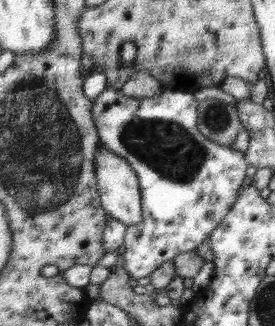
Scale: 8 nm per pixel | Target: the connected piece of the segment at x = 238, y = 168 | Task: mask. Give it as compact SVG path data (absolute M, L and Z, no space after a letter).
M106 87L95 99L94 107L92 107L92 113L94 116L95 125L98 128L98 134L101 138L101 145L107 150L111 150L113 153L119 154L119 157L130 162L130 165L138 174L138 185L141 187L142 192L142 213L143 220L139 224L129 224L126 229L126 237L123 245L121 245L120 263L126 271L127 278L133 278L133 280L139 280L154 274L154 272L166 263L173 259L180 253L185 251L191 251L195 249L203 240L207 239L211 232L225 219L226 213L230 211L231 206L238 199L239 188L246 177L246 170L248 167L247 161L244 159L244 153L239 152L233 147L218 145L217 142L210 141L209 138L205 138L197 128L198 117L198 102L195 100L192 93L187 91L167 90L164 89L159 96L154 98L135 98L127 97L122 92L113 87Z

